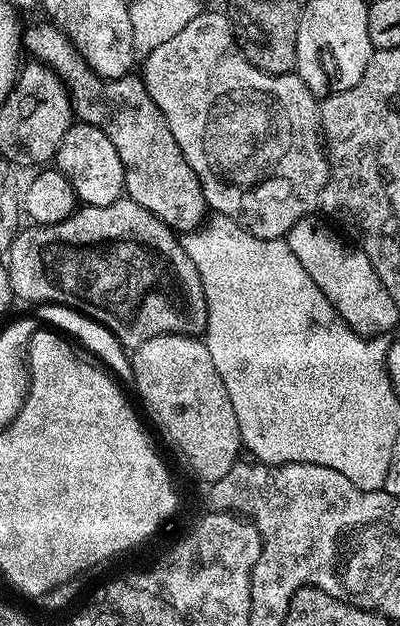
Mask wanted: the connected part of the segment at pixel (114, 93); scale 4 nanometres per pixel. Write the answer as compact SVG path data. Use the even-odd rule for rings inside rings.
M42 19L39 25L34 25L31 29L29 26L23 32L22 44L25 52L31 53L29 56L33 60L41 61L65 83L70 93L75 118L81 124L100 127L100 131L104 131L104 135L112 139L112 147L116 147L116 155L120 155L120 163L126 168L124 193L129 200L140 203L140 207L152 211L152 215L159 217L169 229L179 235L191 233L207 220L208 206L200 179L196 171L192 171L188 159L184 159L184 151L180 151L180 143L176 143L176 135L172 135L172 127L168 127L168 119L164 119L160 107L152 103L152 95L148 95L148 87L143 83L141 76L101 77L88 65L84 55L68 39L66 32L46 19Z

